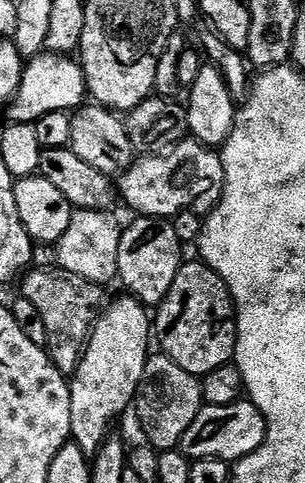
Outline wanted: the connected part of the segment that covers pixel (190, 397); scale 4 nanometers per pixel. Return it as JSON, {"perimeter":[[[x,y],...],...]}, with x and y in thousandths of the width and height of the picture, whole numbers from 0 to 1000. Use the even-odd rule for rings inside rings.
{"perimeter":[[[538,733],[492,735],[475,752],[462,797],[449,810],[443,853],[489,901],[485,925],[511,928],[518,938],[590,930],[600,899],[626,884],[626,874],[659,853],[659,789],[643,778],[613,774],[600,758],[574,758],[561,741]]]}

